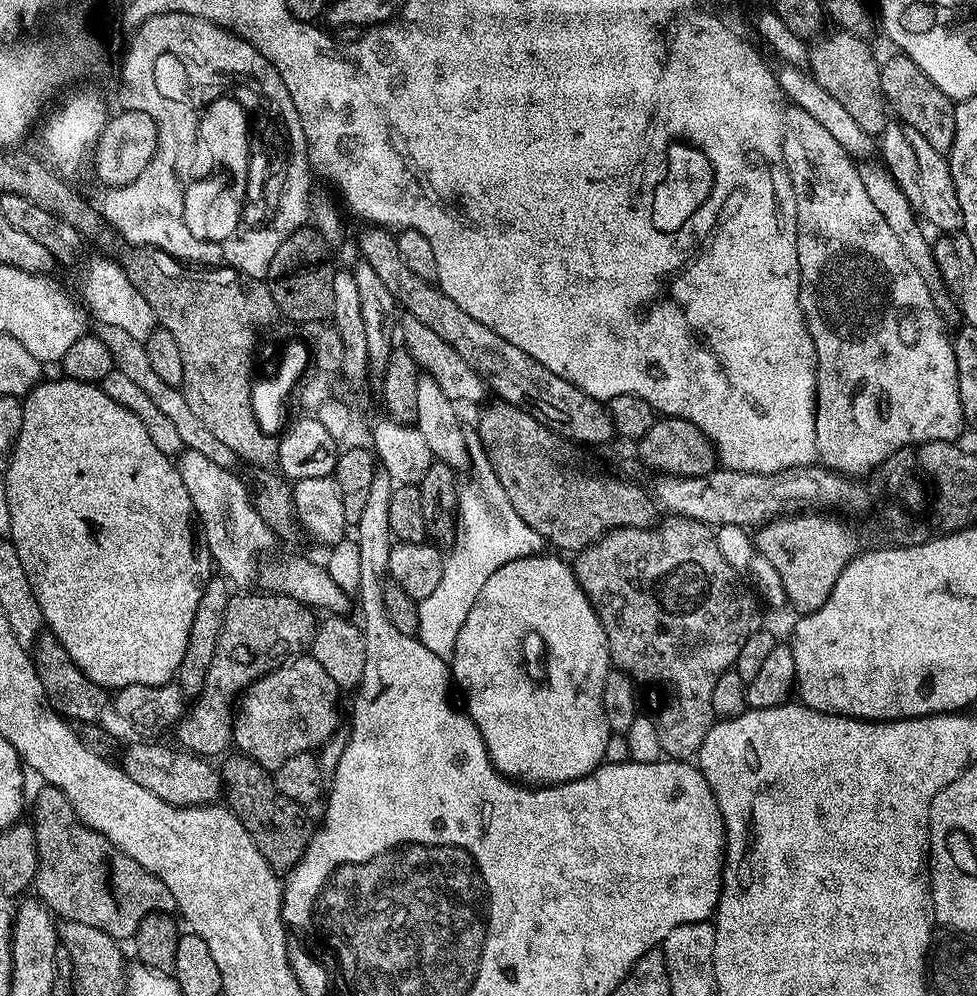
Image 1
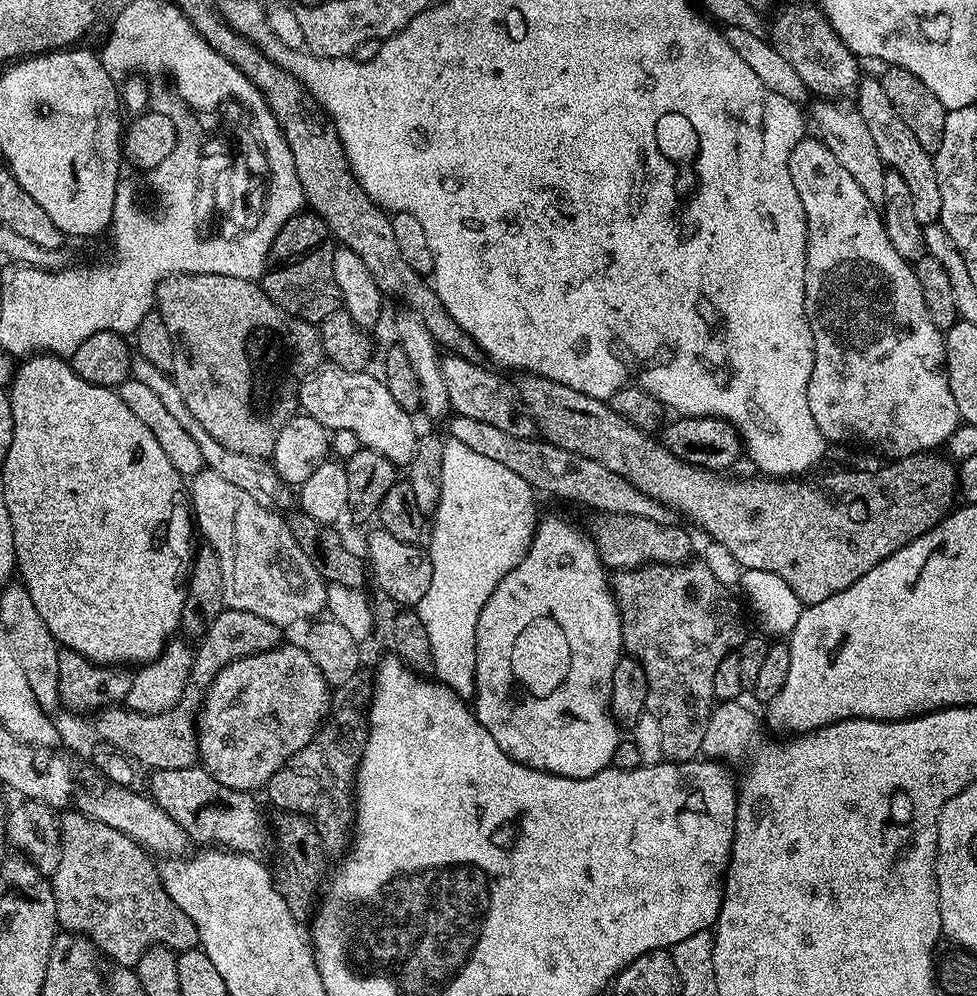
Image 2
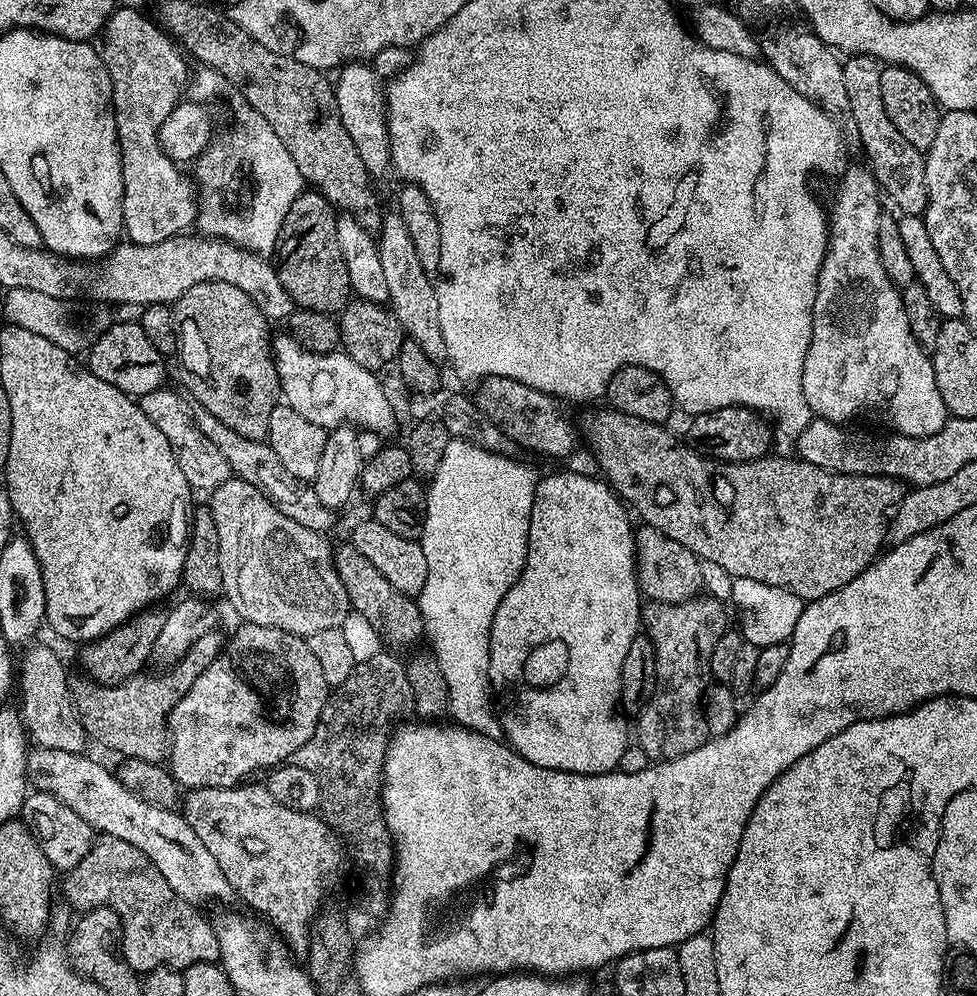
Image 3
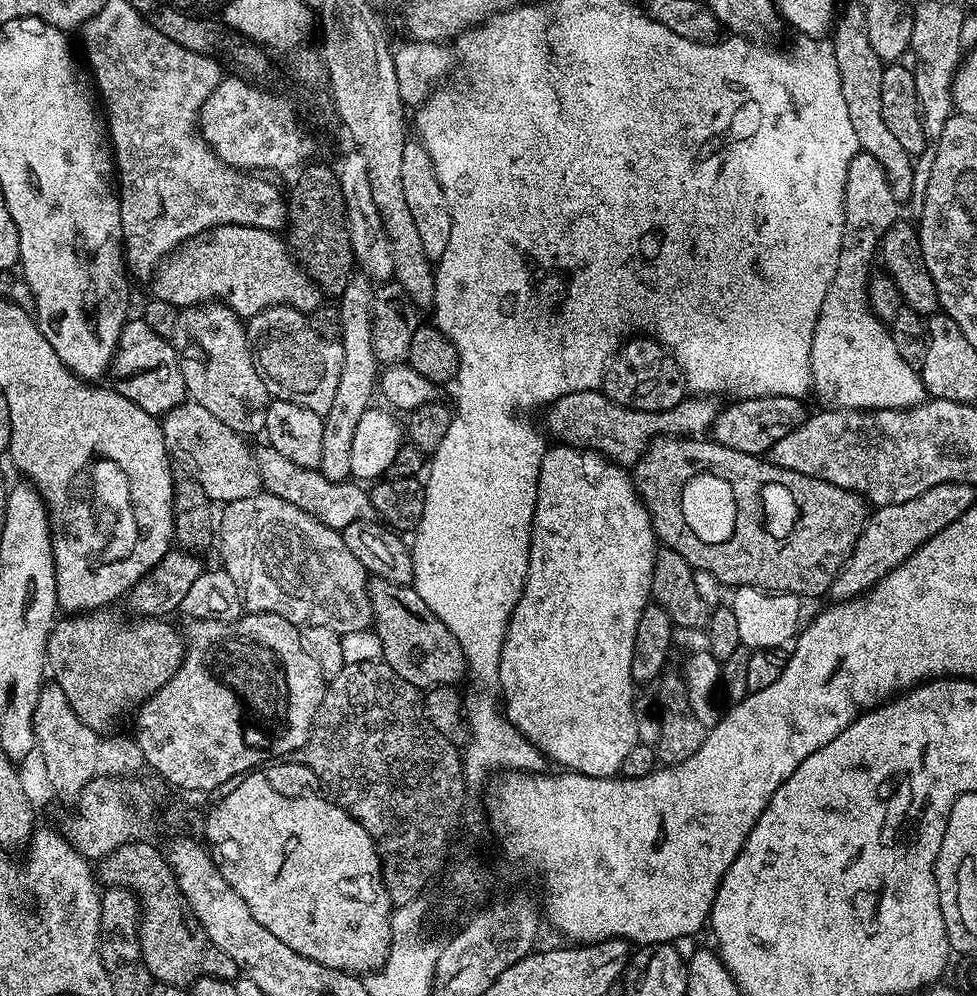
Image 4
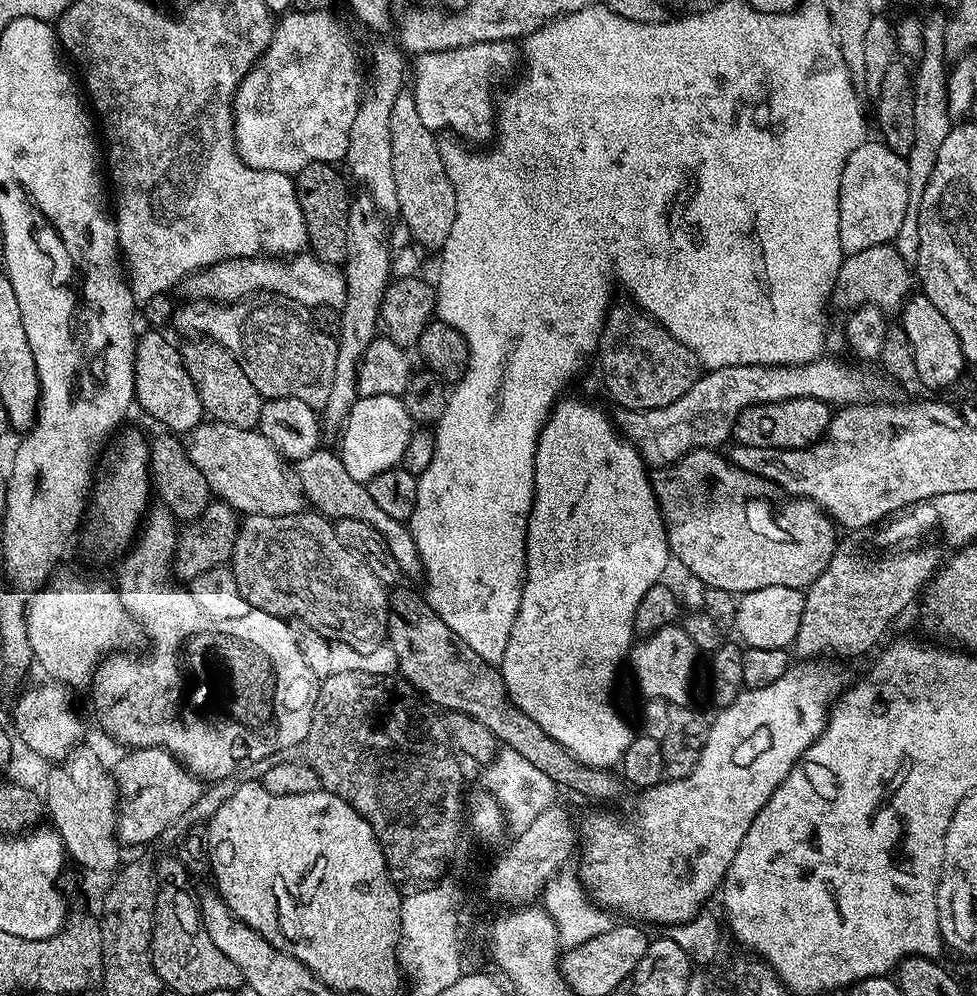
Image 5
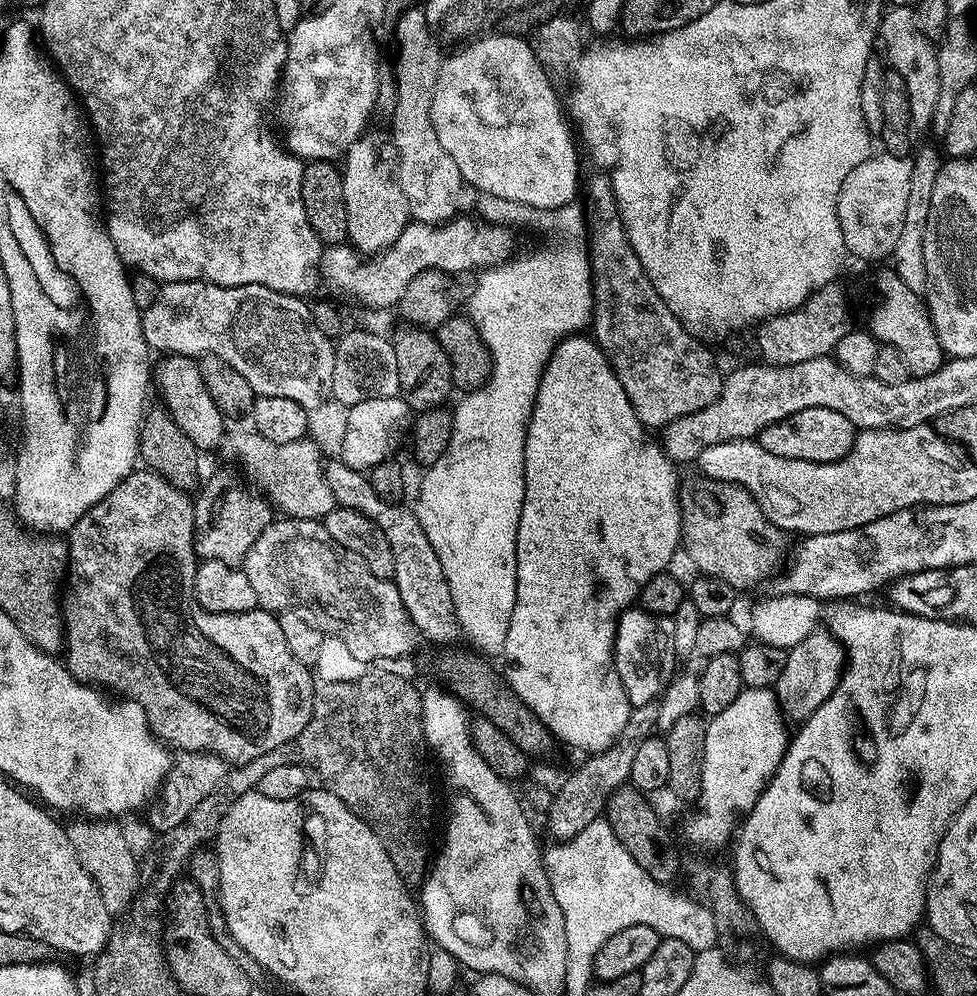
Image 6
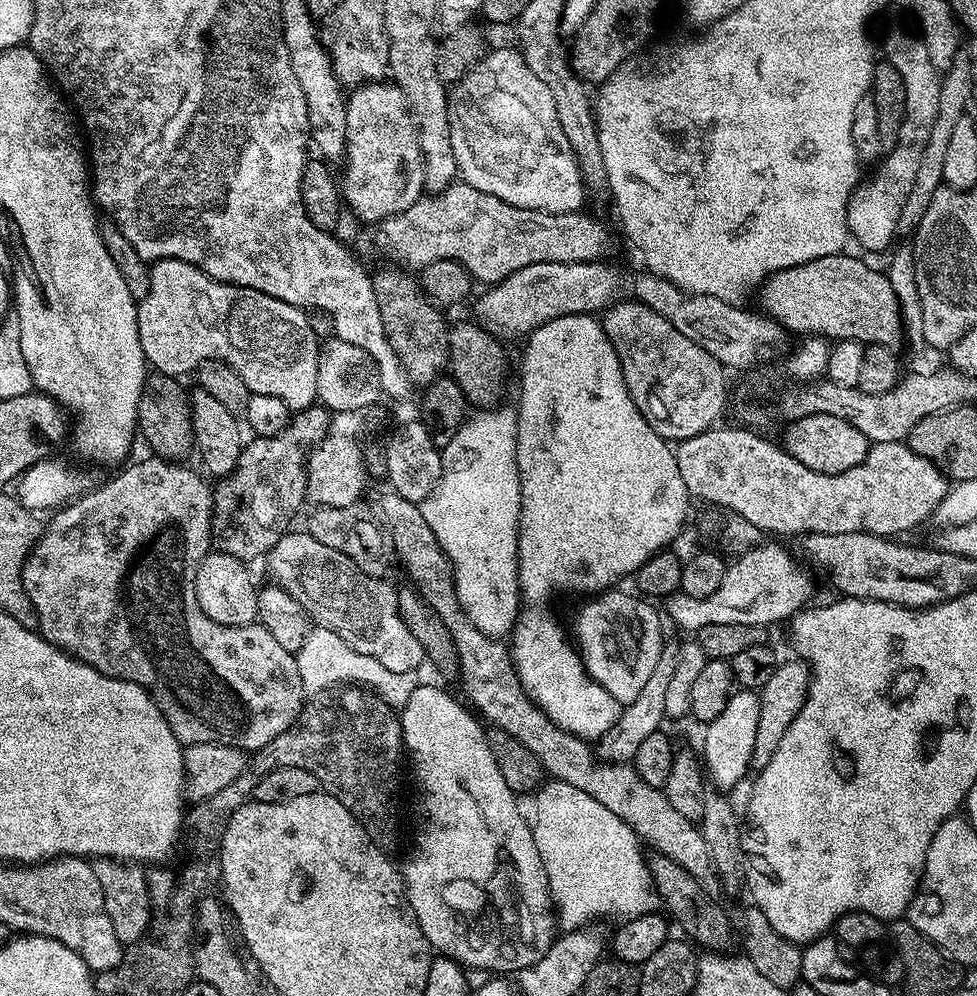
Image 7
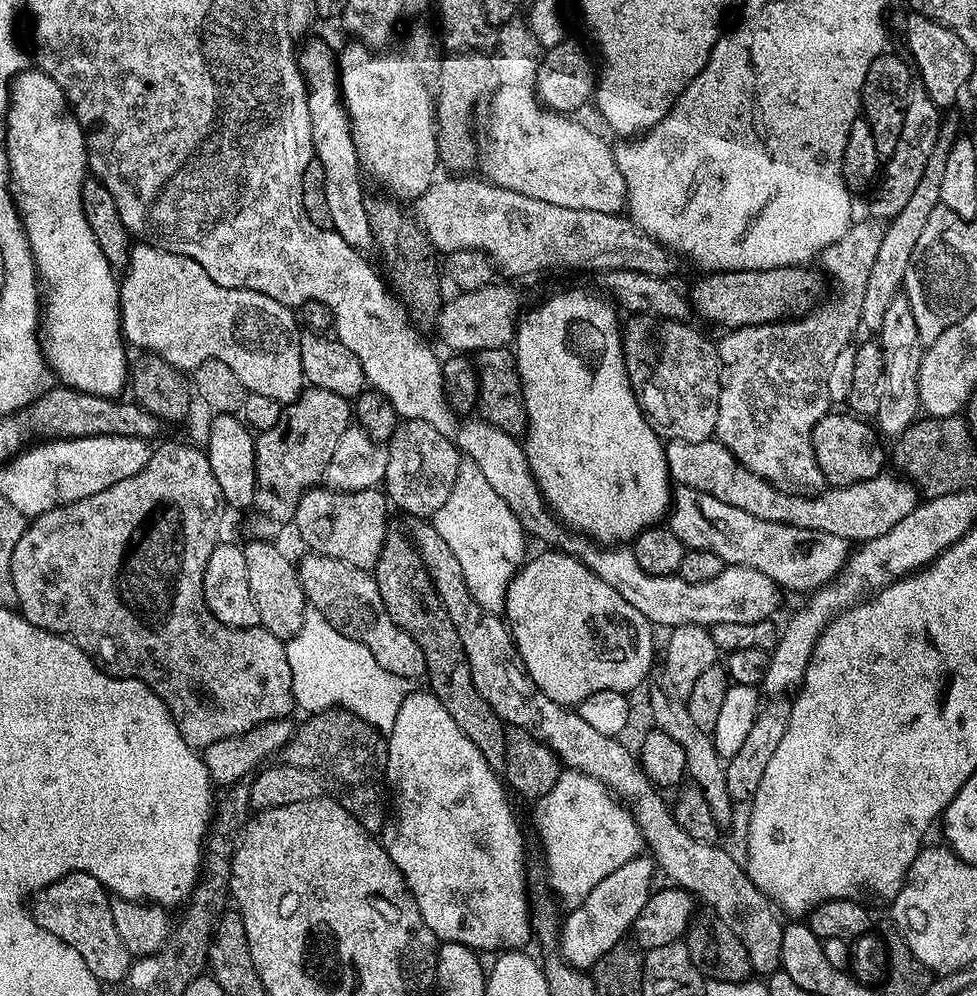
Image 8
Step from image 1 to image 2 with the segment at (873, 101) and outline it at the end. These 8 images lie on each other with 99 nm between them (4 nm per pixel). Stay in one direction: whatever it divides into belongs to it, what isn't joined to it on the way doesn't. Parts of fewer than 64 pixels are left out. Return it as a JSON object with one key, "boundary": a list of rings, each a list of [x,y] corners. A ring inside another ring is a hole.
{"boundary":[[[792,4],[782,9],[769,25],[768,38],[776,52],[796,69],[809,93],[827,99],[848,98],[855,93],[862,78],[859,57],[842,42],[817,5]]]}

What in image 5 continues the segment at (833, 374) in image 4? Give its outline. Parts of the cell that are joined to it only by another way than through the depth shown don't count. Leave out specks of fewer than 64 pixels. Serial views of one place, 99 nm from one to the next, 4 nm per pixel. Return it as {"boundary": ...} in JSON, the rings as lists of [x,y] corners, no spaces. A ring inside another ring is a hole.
{"boundary":[[[882,142],[875,143],[858,146],[858,150],[846,158],[846,166],[842,166],[838,218],[840,246],[845,253],[893,243],[898,230],[902,230],[902,218],[906,218],[907,159],[891,152]]]}

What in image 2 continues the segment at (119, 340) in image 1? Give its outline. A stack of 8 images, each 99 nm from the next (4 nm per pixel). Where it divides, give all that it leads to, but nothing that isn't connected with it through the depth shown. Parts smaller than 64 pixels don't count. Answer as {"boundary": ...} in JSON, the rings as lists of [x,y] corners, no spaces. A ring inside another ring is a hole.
{"boundary":[[[137,355],[133,359],[130,376],[131,379],[150,386],[150,390],[154,390],[154,395],[166,405],[166,410],[170,410],[170,414],[174,414],[174,418],[178,418],[178,422],[182,422],[182,427],[190,434],[190,438],[194,438],[194,442],[198,442],[198,450],[202,450],[205,468],[214,470],[214,474],[220,475],[233,486],[246,490],[246,494],[250,494],[250,498],[254,498],[254,502],[258,502],[258,506],[266,506],[281,514],[287,513],[293,507],[293,505],[291,506],[294,504],[293,489],[277,474],[271,459],[263,460],[254,458],[250,454],[238,454],[238,450],[226,450],[226,446],[222,446],[222,442],[218,442],[209,431],[203,428],[202,422],[198,422],[198,418],[194,418],[194,414],[190,414],[190,406],[186,406],[186,398],[182,398],[179,383],[175,379],[172,381],[173,377],[169,373],[158,370],[158,366],[150,366],[150,362],[146,362],[146,358]]]}

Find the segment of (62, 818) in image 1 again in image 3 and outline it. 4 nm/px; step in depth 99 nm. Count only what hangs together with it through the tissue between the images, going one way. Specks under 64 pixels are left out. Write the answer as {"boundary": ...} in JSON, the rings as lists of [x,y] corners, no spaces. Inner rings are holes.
{"boundary":[[[101,835],[99,838],[93,839],[90,850],[86,854],[86,858],[82,858],[82,862],[78,862],[78,866],[74,866],[63,877],[64,880],[64,896],[68,899],[68,904],[72,908],[77,908],[77,913],[83,914],[91,910],[91,908],[109,908],[114,910],[114,914],[118,914],[120,919],[120,939],[118,941],[119,955],[136,971],[137,974],[143,974],[154,970],[155,968],[174,968],[183,970],[194,966],[198,962],[217,963],[220,959],[220,947],[218,946],[218,938],[213,921],[208,921],[203,916],[201,909],[197,905],[188,903],[178,894],[174,894],[174,889],[171,888],[170,882],[166,882],[166,878],[162,878],[162,873],[158,871],[158,866],[154,866],[154,862],[150,862],[150,858],[146,858],[146,854],[142,854],[142,850],[138,850],[138,846],[130,846],[130,842],[122,842],[122,838],[114,838],[113,836]]]}

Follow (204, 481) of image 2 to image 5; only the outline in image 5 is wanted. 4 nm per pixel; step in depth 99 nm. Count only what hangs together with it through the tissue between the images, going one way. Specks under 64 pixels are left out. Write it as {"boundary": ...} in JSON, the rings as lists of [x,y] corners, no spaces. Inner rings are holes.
{"boundary":[[[315,510],[285,516],[244,516],[230,567],[242,598],[257,612],[306,620],[329,641],[346,644],[359,652],[369,652],[387,641],[389,589],[364,560],[338,542],[333,521]]]}

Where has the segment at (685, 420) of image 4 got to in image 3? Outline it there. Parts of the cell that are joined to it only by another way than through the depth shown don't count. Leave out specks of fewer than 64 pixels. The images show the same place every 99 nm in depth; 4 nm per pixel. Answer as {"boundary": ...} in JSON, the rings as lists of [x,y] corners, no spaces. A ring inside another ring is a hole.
{"boundary":[[[490,376],[479,381],[480,389],[474,392],[476,408],[502,434],[508,437],[513,445],[521,444],[524,448],[529,448],[532,452],[541,452],[544,456],[568,456],[576,448],[576,428],[572,425],[572,420],[560,409],[561,401],[554,396],[548,396],[542,390],[526,386],[514,378],[502,378],[501,376]]]}

